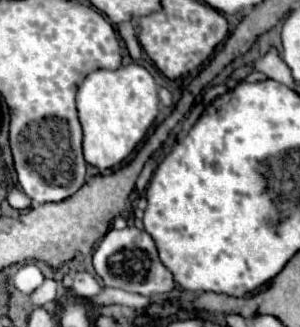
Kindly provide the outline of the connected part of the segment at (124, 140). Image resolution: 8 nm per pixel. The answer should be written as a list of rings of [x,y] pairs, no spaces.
[[[127,64],[119,70],[91,72],[77,92],[77,110],[83,126],[85,160],[99,170],[107,170],[121,164],[153,126],[157,118],[157,106],[157,84],[143,66]]]

